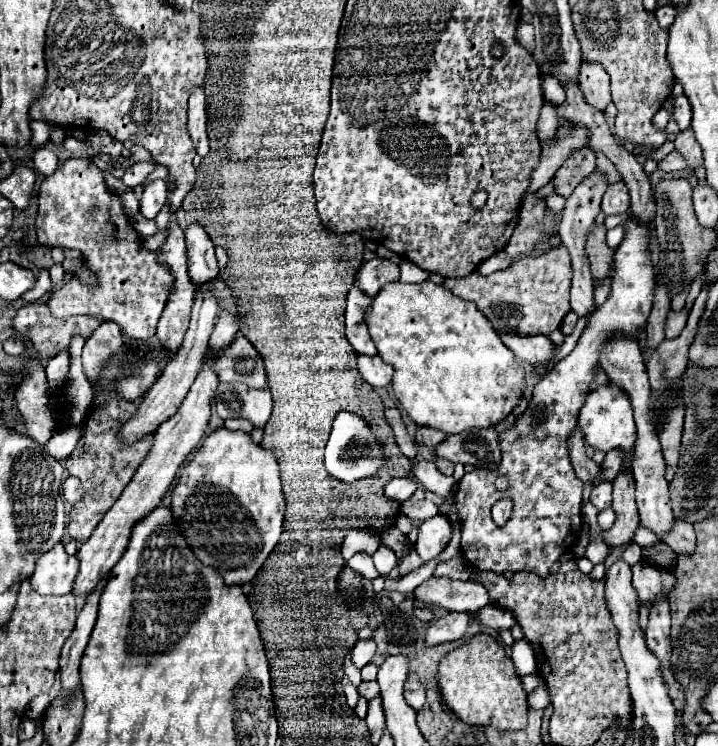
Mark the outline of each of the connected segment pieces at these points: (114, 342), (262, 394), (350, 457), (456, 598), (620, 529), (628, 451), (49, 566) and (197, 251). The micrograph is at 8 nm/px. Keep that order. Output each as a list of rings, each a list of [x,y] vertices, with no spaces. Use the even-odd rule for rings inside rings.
[[[101,323],[95,333],[85,341],[85,347],[83,347],[83,369],[85,369],[85,375],[91,377],[91,381],[97,377],[97,371],[101,365],[105,365],[105,361],[121,351],[123,347],[123,335],[121,335],[121,329],[115,325],[115,323]]]
[[[219,383],[213,403],[221,419],[245,417],[251,419],[255,427],[265,427],[271,417],[269,389],[253,389],[243,383]]]
[[[341,411],[335,417],[333,431],[331,431],[331,437],[325,447],[325,469],[329,471],[329,475],[333,475],[335,479],[339,479],[343,483],[353,483],[357,479],[371,477],[383,465],[385,465],[383,445],[379,445],[379,441],[373,437],[369,425],[361,417]]]
[[[447,577],[427,579],[415,593],[417,599],[451,611],[479,611],[491,605],[489,593],[475,581],[453,581]]]
[[[619,473],[613,481],[613,503],[611,509],[615,511],[615,523],[605,533],[607,543],[613,547],[621,547],[633,541],[635,529],[639,527],[639,515],[635,505],[635,485],[631,473]]]
[[[615,383],[595,387],[587,395],[583,407],[579,409],[579,427],[583,431],[585,443],[591,445],[593,449],[599,449],[603,453],[609,453],[613,449],[621,449],[623,451],[623,471],[631,469],[631,461],[633,461],[633,453],[635,453],[633,447],[635,447],[635,439],[637,439],[637,427],[635,427],[631,399],[621,387],[617,387]]]
[[[57,543],[49,553],[39,557],[31,585],[41,595],[67,595],[73,589],[77,565],[77,557],[67,555],[63,543]]]
[[[193,223],[185,229],[187,257],[189,257],[189,277],[195,285],[213,283],[219,277],[219,263],[213,251],[213,243],[201,225]]]

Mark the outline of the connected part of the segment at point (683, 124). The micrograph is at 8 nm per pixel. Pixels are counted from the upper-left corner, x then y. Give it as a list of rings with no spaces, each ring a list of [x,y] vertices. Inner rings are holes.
[[[685,93],[677,95],[673,113],[675,113],[675,121],[677,121],[679,129],[687,129],[687,127],[691,125],[691,105],[689,105],[689,101],[687,101]]]

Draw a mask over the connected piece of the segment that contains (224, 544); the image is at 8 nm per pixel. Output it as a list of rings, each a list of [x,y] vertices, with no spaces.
[[[225,427],[215,429],[183,467],[179,483],[171,495],[171,511],[183,537],[189,541],[189,547],[203,565],[217,567],[227,585],[243,585],[251,581],[283,533],[285,497],[281,491],[277,457],[253,443],[249,433],[229,431]]]

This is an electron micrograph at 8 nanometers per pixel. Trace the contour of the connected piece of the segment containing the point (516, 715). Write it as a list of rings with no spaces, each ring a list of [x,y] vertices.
[[[479,633],[465,645],[449,651],[441,659],[437,675],[443,699],[463,723],[497,729],[523,729],[527,725],[529,703],[521,687],[521,677],[515,673],[513,661],[491,635]]]

